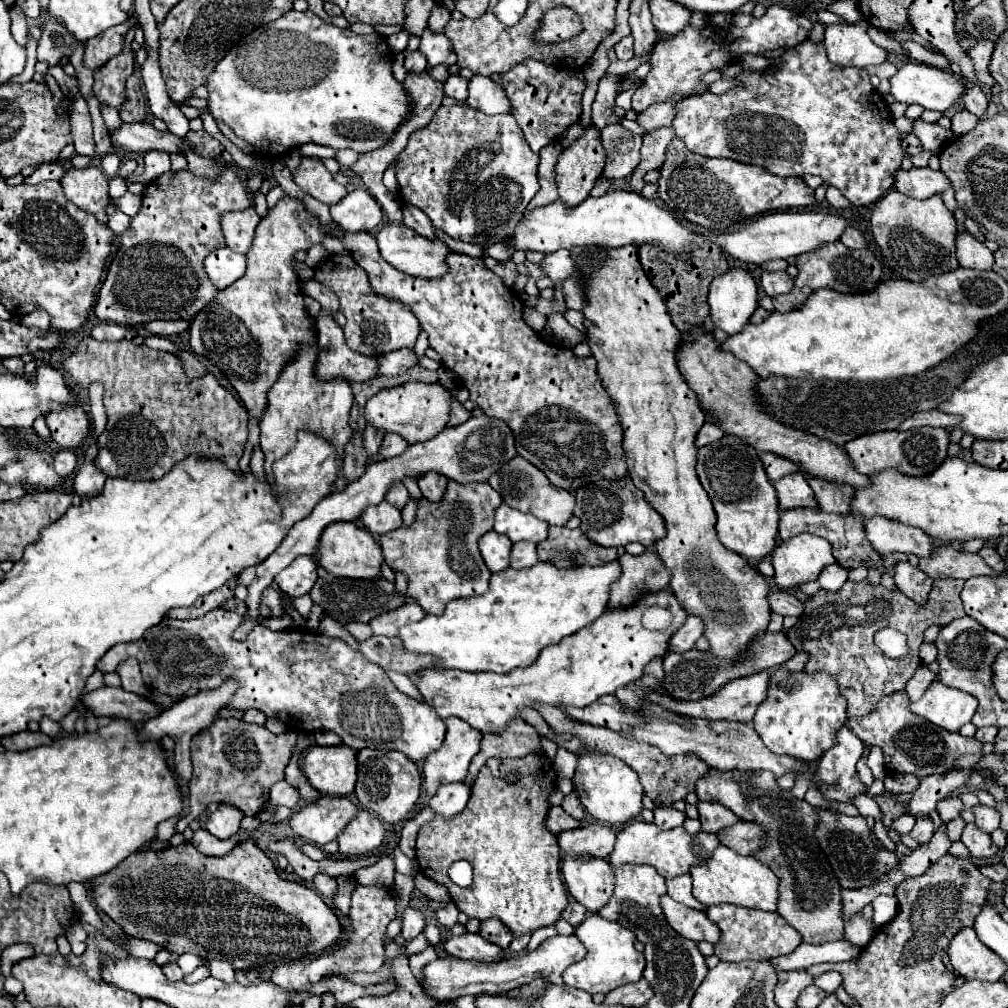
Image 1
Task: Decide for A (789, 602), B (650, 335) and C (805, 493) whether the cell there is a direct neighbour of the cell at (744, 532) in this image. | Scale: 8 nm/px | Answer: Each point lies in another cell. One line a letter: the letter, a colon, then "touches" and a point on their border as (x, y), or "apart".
A: apart
B: touches (716, 515)
C: touches (776, 496)

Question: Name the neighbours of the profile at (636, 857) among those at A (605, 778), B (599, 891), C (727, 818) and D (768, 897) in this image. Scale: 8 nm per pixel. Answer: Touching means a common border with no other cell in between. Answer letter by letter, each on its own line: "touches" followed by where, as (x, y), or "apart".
A: touches (628, 822)
B: touches (610, 864)
C: touches (708, 832)
D: touches (705, 860)

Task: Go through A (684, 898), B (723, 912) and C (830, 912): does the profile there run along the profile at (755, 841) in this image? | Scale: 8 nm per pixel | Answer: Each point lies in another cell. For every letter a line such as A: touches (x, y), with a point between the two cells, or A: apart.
A: apart
B: apart
C: touches (761, 827)

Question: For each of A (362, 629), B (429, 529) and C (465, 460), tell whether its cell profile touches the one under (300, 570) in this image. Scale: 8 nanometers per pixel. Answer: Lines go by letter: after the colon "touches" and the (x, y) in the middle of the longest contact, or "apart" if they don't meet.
A: apart
B: apart
C: touches (291, 562)

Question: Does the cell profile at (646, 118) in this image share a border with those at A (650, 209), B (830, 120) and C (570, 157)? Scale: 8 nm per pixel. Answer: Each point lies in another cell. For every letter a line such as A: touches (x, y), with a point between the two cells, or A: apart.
A: apart
B: touches (676, 110)
C: apart

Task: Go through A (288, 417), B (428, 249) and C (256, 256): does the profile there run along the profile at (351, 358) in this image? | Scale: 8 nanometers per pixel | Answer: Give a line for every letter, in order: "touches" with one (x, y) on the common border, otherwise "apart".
A: touches (316, 365)
B: apart
C: touches (314, 328)

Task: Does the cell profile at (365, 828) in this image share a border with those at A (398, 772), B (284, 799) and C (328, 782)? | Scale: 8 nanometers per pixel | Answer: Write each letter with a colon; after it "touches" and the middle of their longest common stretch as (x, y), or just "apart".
A: touches (374, 812)
B: apart
C: apart

